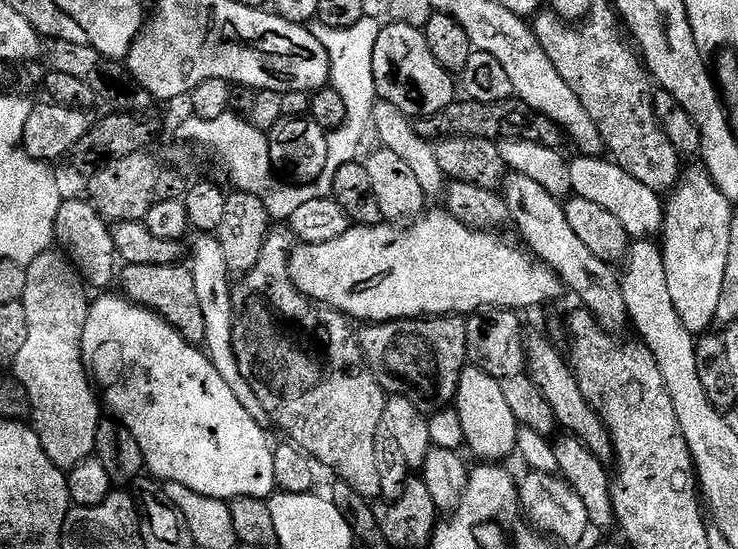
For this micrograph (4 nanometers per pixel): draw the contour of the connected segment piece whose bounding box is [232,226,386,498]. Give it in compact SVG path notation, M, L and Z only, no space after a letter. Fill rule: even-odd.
M273 227L265 238L265 244L262 246L262 254L258 258L257 264L249 272L241 275L235 281L232 289L233 342L238 366L241 367L241 372L246 378L246 382L250 382L254 394L258 394L258 402L262 402L262 410L266 410L268 420L271 423L276 423L288 435L285 437L292 444L306 452L313 461L319 462L321 460L334 475L341 476L358 495L372 496L371 498L379 497L380 491L382 490L382 474L378 474L378 454L374 450L374 438L376 437L376 433L381 431L382 425L385 423L385 385L377 378L375 372L369 368L357 333L352 333L352 327L354 327L353 321L349 317L341 314L338 310L328 307L327 304L319 304L317 300L310 299L309 296L298 290L298 286L294 286L294 282L290 278L290 270L288 269L288 258L292 254L293 247L294 237L291 227Z

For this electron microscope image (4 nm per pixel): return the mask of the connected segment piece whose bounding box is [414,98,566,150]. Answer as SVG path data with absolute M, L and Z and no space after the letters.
M515 98L502 102L478 102L477 100L461 99L459 102L446 106L438 114L415 121L418 135L425 138L443 138L445 136L473 136L486 138L497 142L505 138L520 138L528 142L538 142L538 146L563 149L566 144L564 131L546 114L538 114L533 108L527 108L520 100Z

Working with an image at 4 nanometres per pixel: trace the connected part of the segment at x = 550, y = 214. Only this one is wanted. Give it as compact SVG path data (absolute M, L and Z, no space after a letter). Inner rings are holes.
M512 172L503 181L502 195L509 207L511 223L520 231L519 239L523 241L529 252L543 264L548 264L560 278L561 285L568 288L580 299L579 303L588 309L588 313L602 327L613 334L620 334L630 321L626 300L623 297L621 277L617 269L597 258L591 250L579 240L578 234L566 222L564 205L557 197L552 196L534 178L526 178L522 174Z

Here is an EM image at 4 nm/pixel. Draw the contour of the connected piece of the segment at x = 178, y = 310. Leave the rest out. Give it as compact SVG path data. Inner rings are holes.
M125 263L118 272L118 284L121 284L123 295L129 300L136 301L137 304L150 308L157 312L166 322L175 326L186 338L186 342L197 346L203 345L206 338L205 316L202 315L201 303L197 299L197 291L194 290L194 278L192 277L191 267L183 263L172 265L132 265Z

